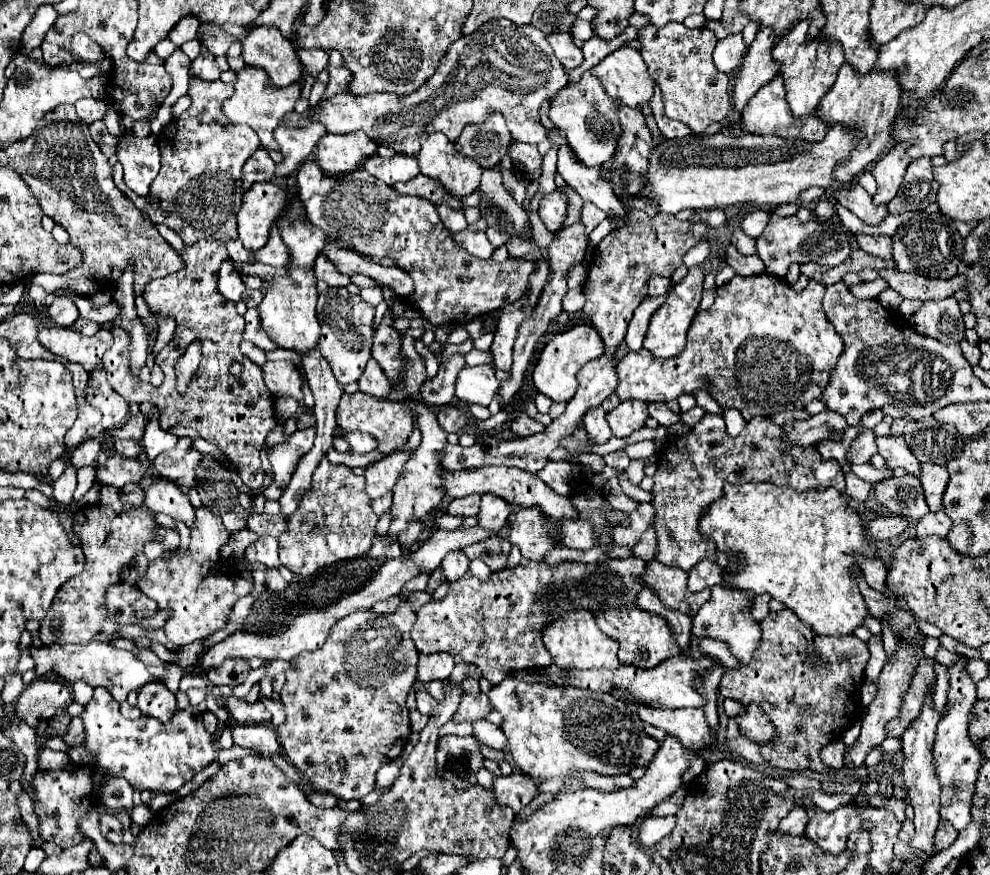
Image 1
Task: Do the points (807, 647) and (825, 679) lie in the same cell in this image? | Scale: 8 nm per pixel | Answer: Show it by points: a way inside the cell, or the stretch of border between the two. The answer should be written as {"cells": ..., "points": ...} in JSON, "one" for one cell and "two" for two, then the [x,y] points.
{"cells":"one","points":[[816,663]]}

